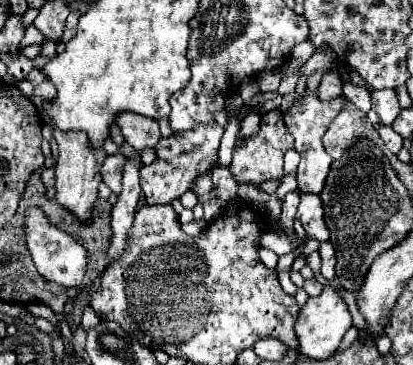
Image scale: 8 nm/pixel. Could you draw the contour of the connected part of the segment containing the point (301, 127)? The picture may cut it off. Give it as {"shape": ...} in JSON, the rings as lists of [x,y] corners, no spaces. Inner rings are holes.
{"shape":[[[303,89],[301,93],[297,93],[293,97],[293,107],[283,117],[289,133],[295,137],[295,149],[301,155],[301,163],[297,167],[297,171],[299,171],[297,181],[299,181],[299,191],[303,191],[303,193],[321,193],[321,189],[323,189],[323,183],[325,183],[325,177],[329,173],[329,165],[333,159],[329,157],[329,153],[325,153],[325,149],[321,145],[321,137],[323,137],[325,129],[329,127],[329,121],[333,121],[333,117],[337,117],[337,113],[343,109],[345,103],[347,103],[347,99],[343,95],[337,99],[331,99],[331,101],[321,101],[317,91]]]}

